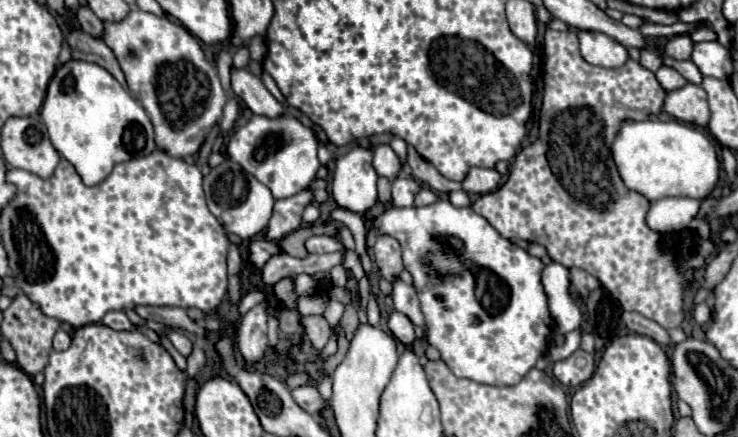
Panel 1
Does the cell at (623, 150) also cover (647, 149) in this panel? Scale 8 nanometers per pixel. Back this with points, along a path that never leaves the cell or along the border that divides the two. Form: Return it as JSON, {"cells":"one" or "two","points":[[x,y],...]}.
{"cells":"one","points":[[640,135]]}

